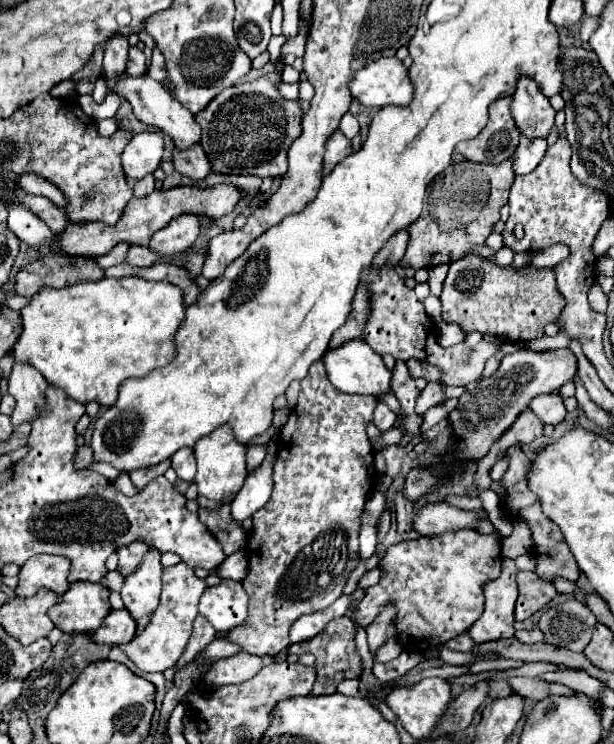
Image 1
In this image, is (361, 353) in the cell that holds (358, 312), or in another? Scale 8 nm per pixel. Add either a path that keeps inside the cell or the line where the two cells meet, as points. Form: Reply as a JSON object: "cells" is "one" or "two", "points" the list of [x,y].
{"cells":"two","points":[[329,349],[338,348],[338,345],[344,344],[346,341],[349,340],[353,340],[353,338],[362,337]]}

